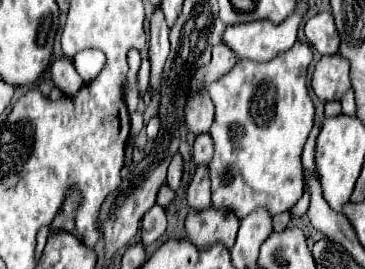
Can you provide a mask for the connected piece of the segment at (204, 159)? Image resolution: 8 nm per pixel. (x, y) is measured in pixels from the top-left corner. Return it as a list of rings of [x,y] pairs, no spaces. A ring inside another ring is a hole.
[[[202,133],[196,137],[194,147],[192,147],[192,155],[194,155],[194,163],[196,165],[208,165],[212,155],[214,155],[214,145],[212,145],[212,137],[208,133]]]

